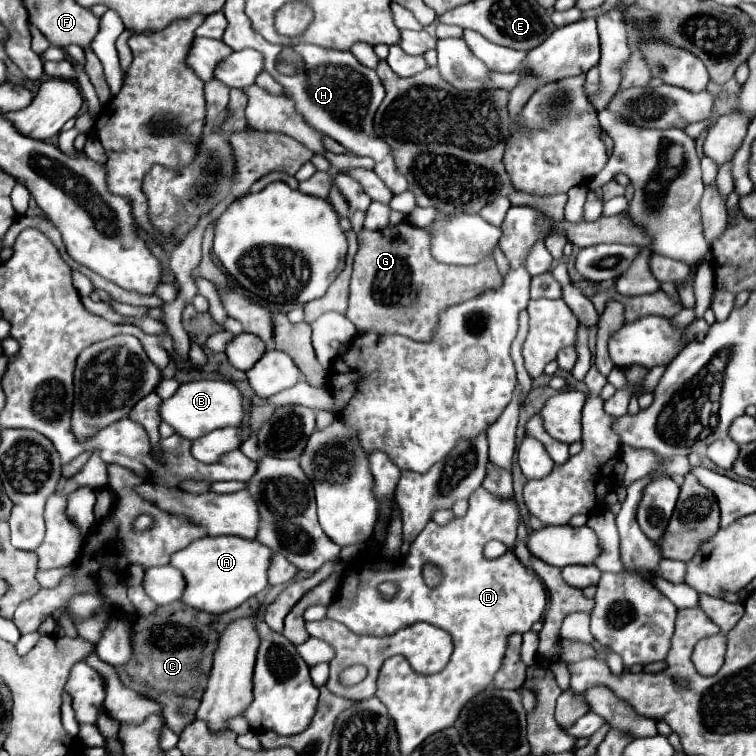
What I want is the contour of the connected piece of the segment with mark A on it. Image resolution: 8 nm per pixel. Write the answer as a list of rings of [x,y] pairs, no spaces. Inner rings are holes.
[[[223,535],[193,541],[171,557],[171,565],[177,567],[187,581],[187,589],[183,595],[185,603],[191,603],[191,607],[199,611],[223,613],[239,607],[243,601],[261,593],[269,585],[267,569],[271,565],[271,557],[273,551],[257,539]]]

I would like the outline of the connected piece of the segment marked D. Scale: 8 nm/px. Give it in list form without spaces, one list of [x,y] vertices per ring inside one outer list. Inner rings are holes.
[[[479,487],[469,497],[469,511],[465,517],[455,517],[445,527],[435,521],[427,523],[395,569],[371,569],[375,555],[365,551],[361,559],[357,557],[351,561],[345,577],[341,577],[337,597],[327,609],[329,619],[345,623],[359,635],[391,635],[417,621],[427,621],[445,629],[455,643],[453,655],[441,673],[421,675],[413,671],[401,655],[387,659],[381,667],[377,697],[395,721],[403,755],[409,755],[429,735],[451,727],[455,717],[459,717],[463,703],[493,683],[493,675],[501,667],[505,655],[507,637],[511,633],[525,633],[533,623],[541,621],[547,605],[547,591],[539,577],[531,573],[511,550],[521,521],[515,499],[499,499]],[[491,539],[505,543],[508,548],[497,559],[487,559],[483,555],[483,547]],[[427,561],[443,567],[445,573],[443,583],[435,589],[427,587],[421,575]],[[383,581],[397,585],[397,593],[391,599],[385,599],[377,589]]]

